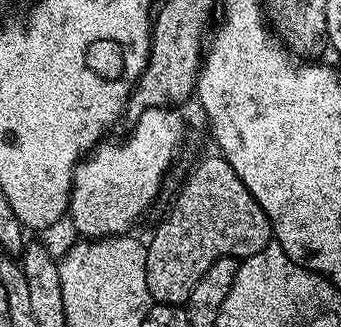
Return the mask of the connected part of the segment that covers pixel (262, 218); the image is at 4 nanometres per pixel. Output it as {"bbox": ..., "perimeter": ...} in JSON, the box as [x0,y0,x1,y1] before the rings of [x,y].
{"bbox":[146,154,273,305],"perimeter":[[[219,154],[208,156],[200,160],[192,168],[192,173],[184,180],[168,217],[156,228],[152,241],[147,241],[146,247],[146,286],[148,295],[157,304],[178,304],[187,305],[190,298],[190,290],[210,270],[210,265],[218,262],[223,256],[234,256],[243,258],[258,254],[273,239],[272,227],[254,194],[246,190],[242,178],[234,174],[230,162],[226,162]]]}

